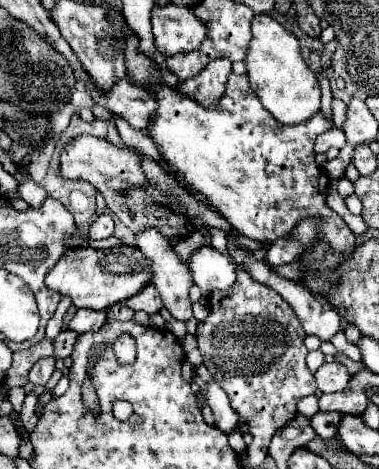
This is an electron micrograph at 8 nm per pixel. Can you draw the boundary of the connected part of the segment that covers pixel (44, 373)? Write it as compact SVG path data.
M42 358L42 360L38 360L38 362L32 366L32 370L30 370L30 374L28 374L28 380L30 380L34 386L44 386L44 384L48 382L48 378L52 376L52 372L56 370L54 364L56 364L54 358Z

